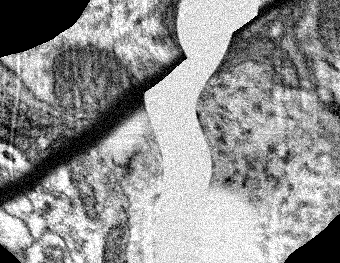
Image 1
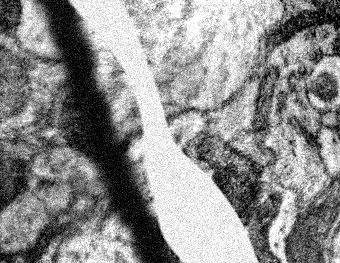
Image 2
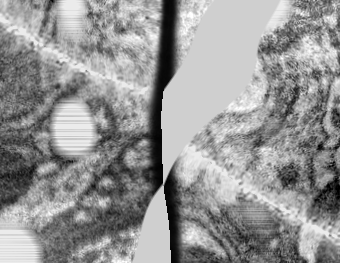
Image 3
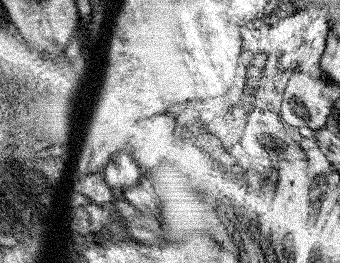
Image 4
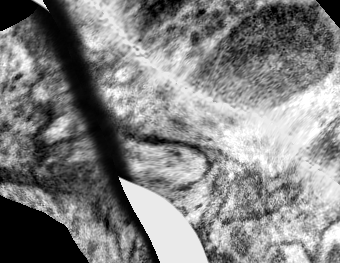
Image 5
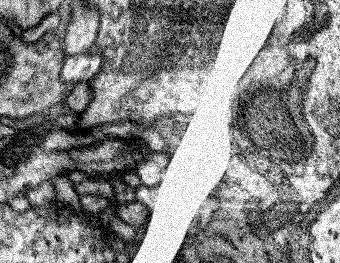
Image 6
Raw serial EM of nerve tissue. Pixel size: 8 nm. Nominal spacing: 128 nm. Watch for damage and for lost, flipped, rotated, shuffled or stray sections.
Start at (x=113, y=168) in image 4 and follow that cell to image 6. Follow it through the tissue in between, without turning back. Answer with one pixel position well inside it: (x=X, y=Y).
(x=155, y=171)

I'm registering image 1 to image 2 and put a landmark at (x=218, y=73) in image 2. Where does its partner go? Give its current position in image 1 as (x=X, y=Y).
(x=139, y=187)

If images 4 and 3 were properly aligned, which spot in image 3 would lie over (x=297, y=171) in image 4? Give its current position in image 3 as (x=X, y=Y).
(x=307, y=193)

